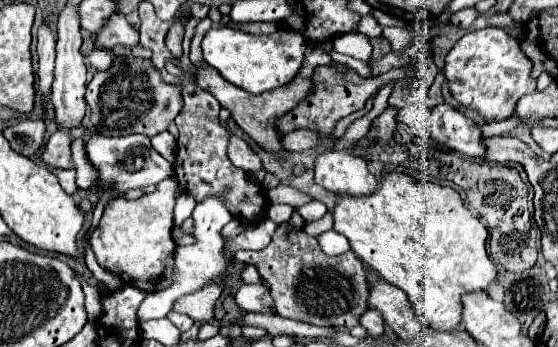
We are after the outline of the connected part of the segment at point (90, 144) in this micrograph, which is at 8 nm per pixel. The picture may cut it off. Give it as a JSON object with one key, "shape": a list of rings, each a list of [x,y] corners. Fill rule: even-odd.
{"shape":[[[94,135],[86,139],[86,153],[94,167],[100,169],[98,185],[108,185],[124,193],[126,189],[138,189],[156,185],[172,175],[172,163],[166,161],[150,143],[148,135],[126,135],[126,137],[102,137]]]}

